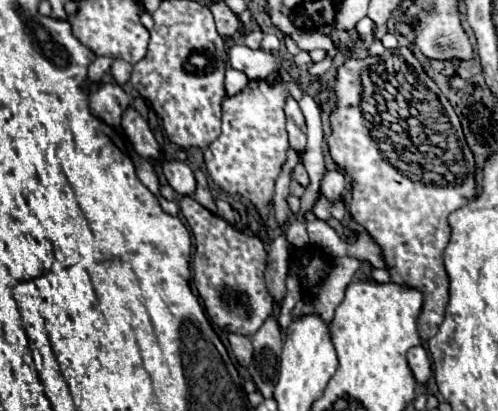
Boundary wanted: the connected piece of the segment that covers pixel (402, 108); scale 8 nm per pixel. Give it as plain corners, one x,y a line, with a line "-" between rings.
404,47
394,49
394,51
386,51
384,55
378,57
368,57
368,59
346,59
342,67
336,69
336,85
334,85
334,95
336,95
336,107
330,111
330,127
332,133
328,137
328,147
330,147
330,157
334,159
334,163
338,165
340,171
348,173
352,177
352,199
350,199
350,215
352,219
362,225
370,237
380,245
384,261
386,261
386,269
392,277
392,281
400,287
414,287
416,291
422,293
424,303
418,315
418,333
422,337
422,341
428,341
430,337
436,335
442,319
444,319
444,311
448,305
448,275
444,271
444,263
442,263
442,255
444,255
444,247
450,239
450,227
448,227
448,215
452,211
456,211
456,207
462,207
464,203
472,201
476,195
476,183
474,183
474,157
472,151
466,145
462,127
460,127
460,119
456,117
452,105
448,103
448,99
444,97
444,93
438,89
438,85
426,75
426,71
422,69
420,61

